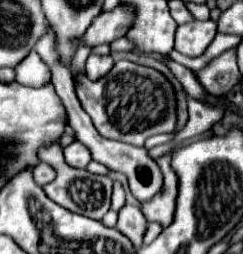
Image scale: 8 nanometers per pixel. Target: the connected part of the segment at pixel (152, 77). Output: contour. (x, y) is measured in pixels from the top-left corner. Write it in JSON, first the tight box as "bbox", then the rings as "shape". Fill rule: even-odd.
{"bbox":[74,60,176,146],"shape":[[[120,60],[120,64],[114,66],[108,76],[102,76],[96,82],[92,82],[86,72],[76,74],[74,82],[82,108],[104,138],[142,146],[146,138],[160,132],[174,132],[176,128],[174,90],[170,82],[154,68],[146,68],[130,60]]]}

